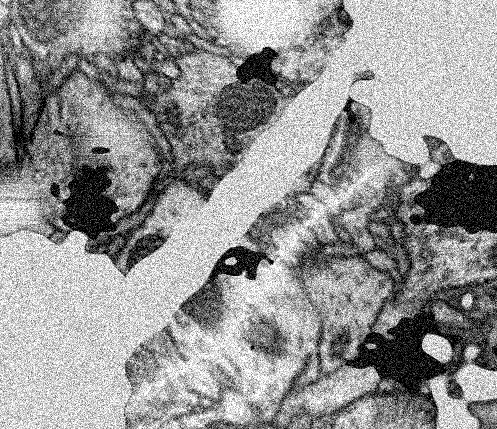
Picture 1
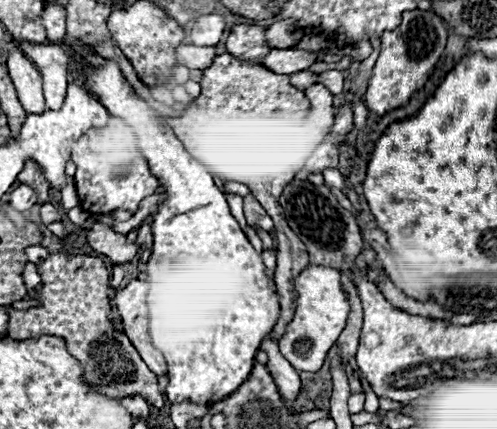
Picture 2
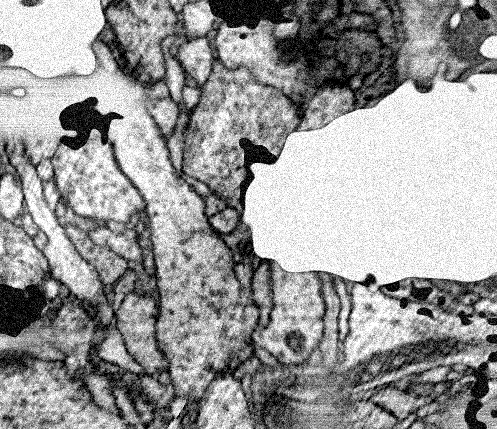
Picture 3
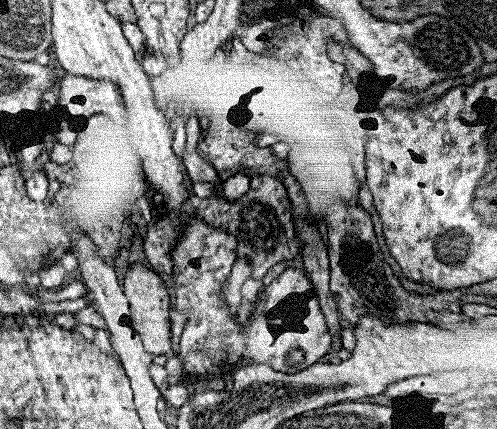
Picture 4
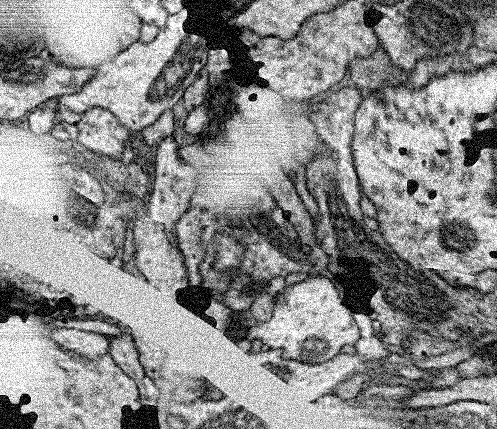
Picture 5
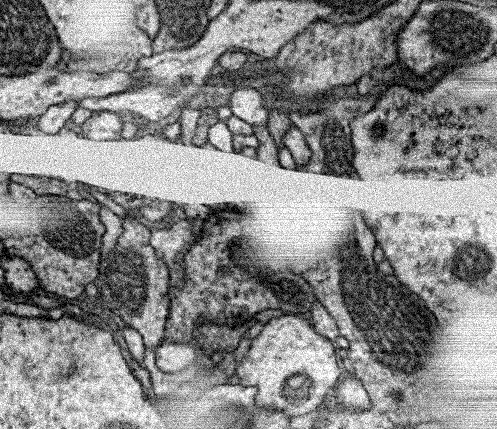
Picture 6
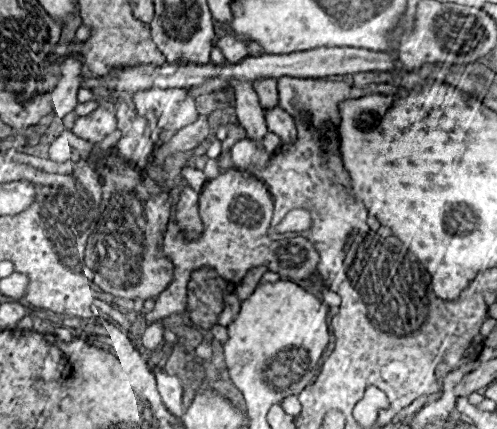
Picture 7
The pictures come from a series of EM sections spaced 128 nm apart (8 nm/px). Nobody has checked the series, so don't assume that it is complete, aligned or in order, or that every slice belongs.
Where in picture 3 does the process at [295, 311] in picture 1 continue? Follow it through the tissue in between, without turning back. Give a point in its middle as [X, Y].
[203, 325]

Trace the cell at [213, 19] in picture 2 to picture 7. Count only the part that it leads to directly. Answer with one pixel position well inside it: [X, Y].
[219, 1]

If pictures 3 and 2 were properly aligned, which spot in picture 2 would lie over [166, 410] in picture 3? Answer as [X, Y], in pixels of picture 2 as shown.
[164, 397]

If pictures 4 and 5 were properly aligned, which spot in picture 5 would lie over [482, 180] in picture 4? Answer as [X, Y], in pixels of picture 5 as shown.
[483, 183]

